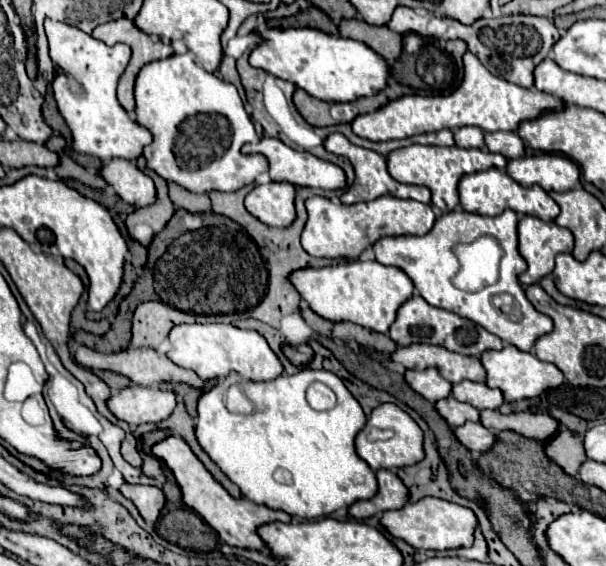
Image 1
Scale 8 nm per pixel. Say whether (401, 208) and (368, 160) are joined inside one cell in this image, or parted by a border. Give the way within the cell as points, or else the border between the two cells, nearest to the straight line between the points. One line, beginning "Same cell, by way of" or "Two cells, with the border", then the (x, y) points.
Two cells, with the border (342, 204), (353, 205), (354, 203), (364, 201), (373, 201), (378, 199), (378, 197), (386, 195), (431, 204)

